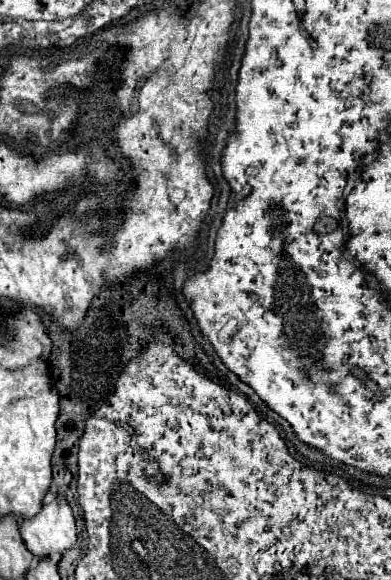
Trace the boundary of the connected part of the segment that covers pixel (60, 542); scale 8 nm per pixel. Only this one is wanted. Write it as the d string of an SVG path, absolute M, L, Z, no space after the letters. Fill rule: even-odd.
M62 496L48 498L40 514L22 520L20 534L26 542L26 548L38 560L52 558L54 562L58 562L62 554L74 548L78 540L72 510Z

